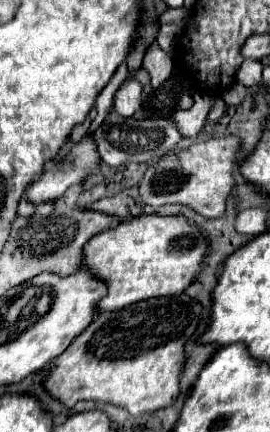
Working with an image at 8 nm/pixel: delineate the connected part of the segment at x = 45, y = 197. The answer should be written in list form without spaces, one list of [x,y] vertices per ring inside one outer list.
[[[88,133],[80,143],[72,145],[68,157],[62,163],[46,169],[42,177],[26,189],[26,197],[34,205],[52,203],[64,197],[70,187],[82,185],[84,179],[98,171],[98,165],[100,161],[94,149],[94,133]]]

